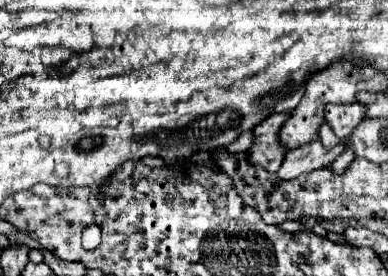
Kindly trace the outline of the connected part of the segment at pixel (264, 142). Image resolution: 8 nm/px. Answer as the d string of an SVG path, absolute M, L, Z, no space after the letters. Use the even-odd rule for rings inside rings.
M275 113L253 129L255 143L247 151L249 159L271 173L277 173L285 159L285 147L281 147L281 141L277 141L277 131L287 117L289 113Z

